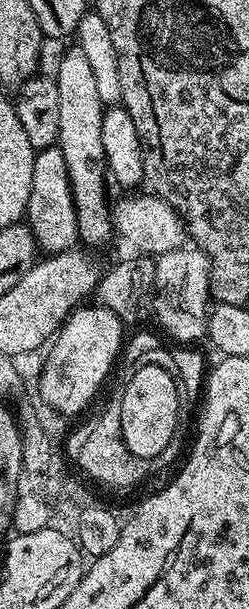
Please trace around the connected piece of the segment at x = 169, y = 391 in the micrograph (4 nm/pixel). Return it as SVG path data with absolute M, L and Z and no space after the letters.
M158 365L137 367L129 375L132 376L129 377L124 392L119 396L122 401L122 437L126 441L126 449L130 449L130 453L152 461L155 460L155 455L162 454L171 445L172 438L176 435L176 422L180 419L180 394L182 391L176 378Z

